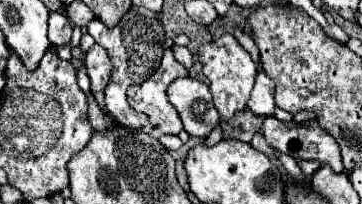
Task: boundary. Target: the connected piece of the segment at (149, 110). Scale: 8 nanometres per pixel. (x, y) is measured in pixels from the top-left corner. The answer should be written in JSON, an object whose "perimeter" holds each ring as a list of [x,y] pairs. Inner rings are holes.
{"perimeter":[[[170,48],[164,50],[164,58],[162,58],[162,64],[160,68],[142,84],[132,84],[128,88],[128,102],[130,106],[136,110],[136,112],[142,112],[142,114],[148,114],[150,116],[150,124],[144,128],[146,134],[154,136],[154,138],[160,138],[164,134],[178,134],[182,130],[182,122],[180,122],[180,116],[176,114],[176,108],[168,102],[168,96],[166,96],[166,90],[170,86],[170,82],[174,82],[176,78],[180,76],[190,76],[190,70],[186,66],[182,66]]]}

